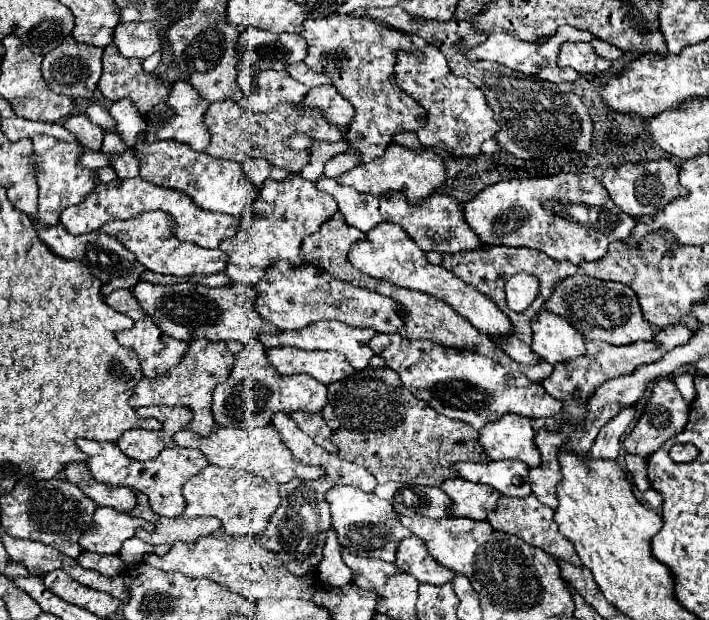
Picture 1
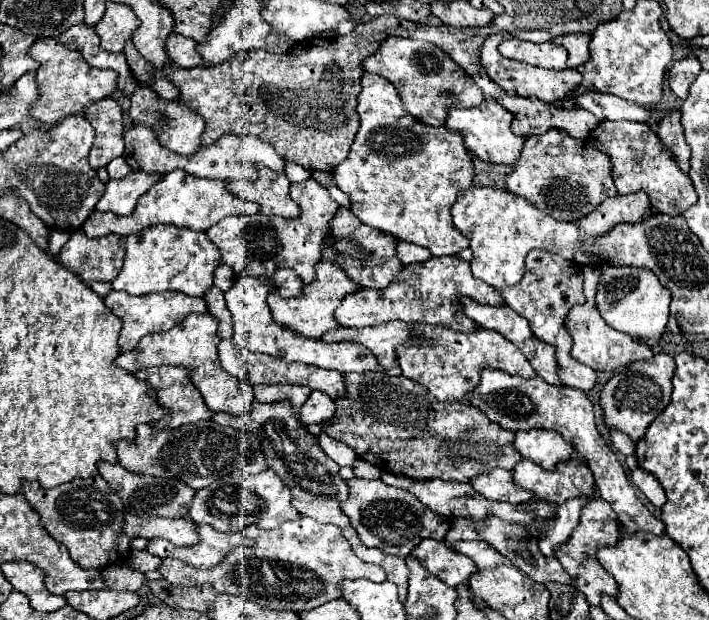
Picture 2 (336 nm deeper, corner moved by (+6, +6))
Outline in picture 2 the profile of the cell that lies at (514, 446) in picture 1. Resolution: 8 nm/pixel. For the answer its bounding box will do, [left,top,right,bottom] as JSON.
[514,429,574,469]

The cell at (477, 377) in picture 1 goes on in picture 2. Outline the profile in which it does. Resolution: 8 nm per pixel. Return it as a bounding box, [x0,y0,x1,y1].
[466,369,664,537]

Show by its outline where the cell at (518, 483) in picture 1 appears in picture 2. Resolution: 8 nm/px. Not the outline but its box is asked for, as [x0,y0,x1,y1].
[514,459,596,505]

